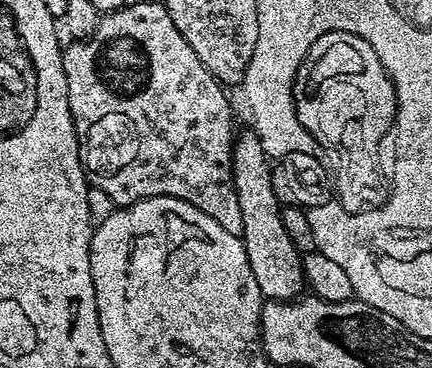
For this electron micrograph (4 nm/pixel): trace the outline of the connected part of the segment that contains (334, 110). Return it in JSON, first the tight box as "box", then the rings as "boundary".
{"box":[294,32,398,150],"boundary":[[[336,32],[332,38],[334,42],[350,42],[354,58],[342,50],[330,50],[329,37],[316,40],[300,64],[294,81],[294,115],[300,120],[303,131],[318,142],[325,140],[330,126],[350,118],[351,140],[358,142],[360,149],[370,150],[377,144],[382,130],[389,126],[391,129],[397,115],[398,98],[394,95],[394,83],[387,77],[380,56],[374,54],[368,40],[360,40],[360,36],[352,32]]]}

